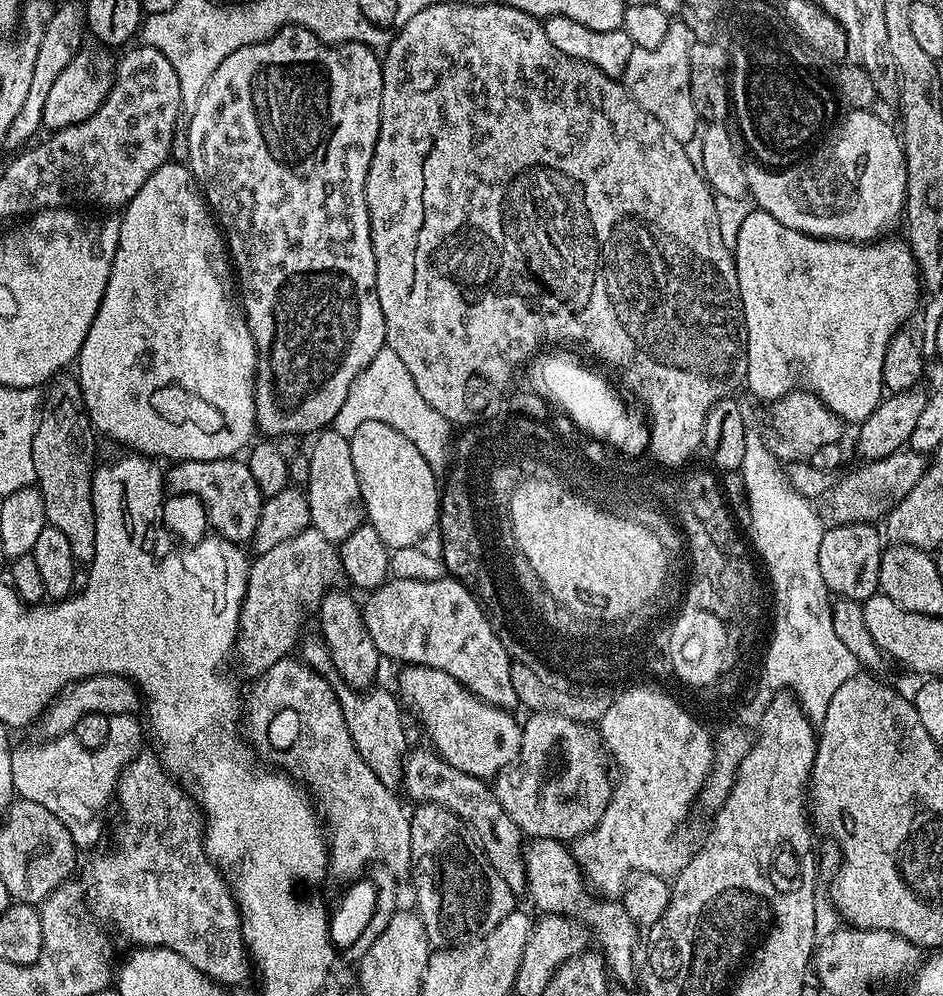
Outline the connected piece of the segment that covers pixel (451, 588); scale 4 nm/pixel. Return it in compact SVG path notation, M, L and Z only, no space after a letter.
M455 578L438 580L389 579L380 588L371 593L368 601L363 601L362 611L366 630L370 630L370 638L374 638L374 646L378 646L381 657L392 660L404 660L405 665L425 664L434 670L446 670L450 678L454 678L463 688L470 689L475 696L488 704L509 710L517 707L514 686L510 682L510 666L512 657L502 646L498 634L490 626L488 617L475 596L467 586Z

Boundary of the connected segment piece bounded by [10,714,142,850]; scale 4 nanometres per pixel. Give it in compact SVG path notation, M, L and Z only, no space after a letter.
M118 714L117 716L109 716L110 734L106 734L106 742L100 748L87 748L82 746L82 742L78 742L76 737L71 734L57 736L55 738L45 739L45 744L28 744L25 748L11 749L12 761L10 762L10 774L12 775L12 791L19 799L29 800L30 802L38 802L38 806L46 806L46 810L50 810L50 814L54 814L54 818L58 818L58 822L62 822L62 826L66 826L66 830L70 830L70 838L76 844L77 849L84 850L84 848L92 848L100 840L100 831L104 828L104 820L100 815L108 808L108 803L111 805L114 800L114 793L116 791L116 784L120 781L120 773L124 771L124 765L132 761L133 756L137 755L140 742L142 740L142 724L136 721L137 717L133 714Z

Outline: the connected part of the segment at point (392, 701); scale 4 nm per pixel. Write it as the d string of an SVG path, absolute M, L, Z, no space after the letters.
M347 686L339 689L342 718L346 718L346 730L350 730L350 738L362 754L362 762L374 770L374 778L382 782L382 786L396 790L404 779L404 765L409 755L408 732L404 729L404 716L400 713L401 701L395 691L387 692L381 686L371 690L353 690Z

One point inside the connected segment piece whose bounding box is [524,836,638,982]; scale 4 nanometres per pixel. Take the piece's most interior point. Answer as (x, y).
(556, 885)

